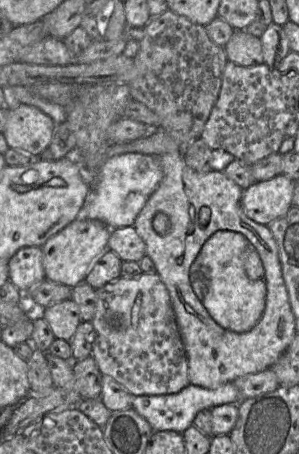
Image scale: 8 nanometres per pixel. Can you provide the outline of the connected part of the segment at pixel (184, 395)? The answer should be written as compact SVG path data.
M233 382L222 384L216 388L203 388L189 383L174 394L135 396L131 408L145 418L154 431L171 430L182 434L193 425L195 416L201 410L212 409L223 404L239 404L241 400L239 390Z

